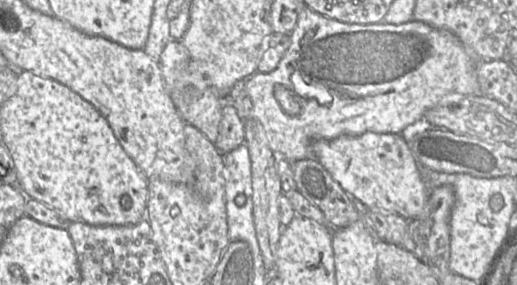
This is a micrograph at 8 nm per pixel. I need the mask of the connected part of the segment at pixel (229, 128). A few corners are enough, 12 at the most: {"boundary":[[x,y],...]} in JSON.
{"boundary":[[224,103],[216,148],[226,154],[244,144],[243,120]]}

